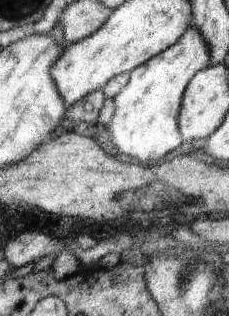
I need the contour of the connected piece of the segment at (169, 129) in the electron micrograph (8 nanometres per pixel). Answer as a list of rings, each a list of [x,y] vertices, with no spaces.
[[[191,23],[175,45],[152,57],[143,65],[136,67],[130,73],[129,82],[114,97],[116,108],[107,128],[110,133],[111,143],[113,143],[115,149],[119,153],[131,157],[133,162],[144,165],[163,160],[167,153],[177,149],[183,143],[178,126],[178,115],[185,88],[198,71],[209,66],[210,53],[208,47],[205,45],[201,34],[196,30],[196,26]]]

